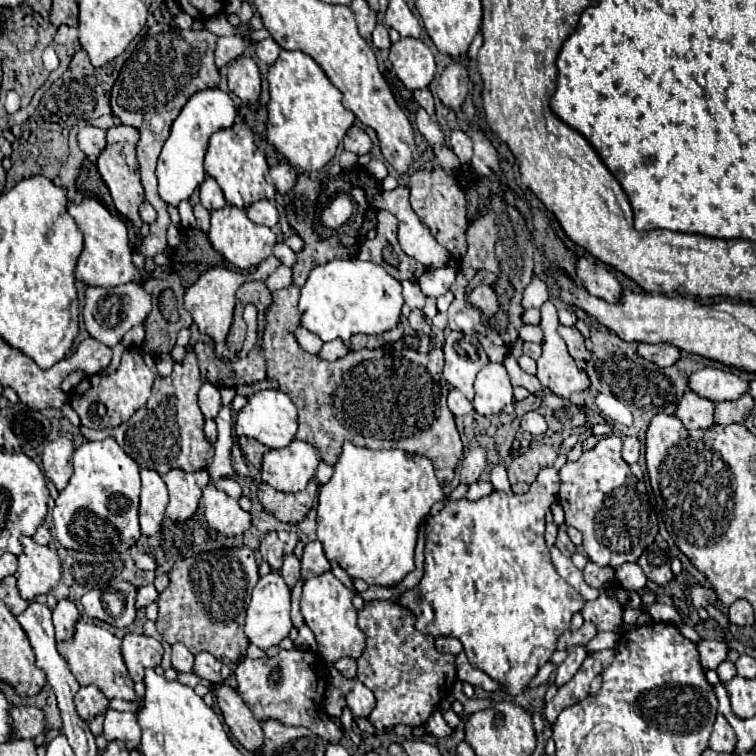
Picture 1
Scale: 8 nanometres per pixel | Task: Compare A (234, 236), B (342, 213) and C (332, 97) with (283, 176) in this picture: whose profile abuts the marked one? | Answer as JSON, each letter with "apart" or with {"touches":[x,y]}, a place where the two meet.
{"A":"apart","B":"apart","C":{"touches":[290,164]}}

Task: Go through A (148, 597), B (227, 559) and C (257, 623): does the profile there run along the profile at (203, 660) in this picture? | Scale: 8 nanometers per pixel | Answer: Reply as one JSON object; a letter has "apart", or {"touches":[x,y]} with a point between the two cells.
{"A":"apart","B":{"touches":[211,654]},"C":"apart"}

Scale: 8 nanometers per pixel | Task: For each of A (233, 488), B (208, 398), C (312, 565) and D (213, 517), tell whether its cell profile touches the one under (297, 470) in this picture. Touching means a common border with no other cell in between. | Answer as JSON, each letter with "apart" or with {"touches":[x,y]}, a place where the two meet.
{"A":"apart","B":"apart","C":"apart","D":"apart"}

